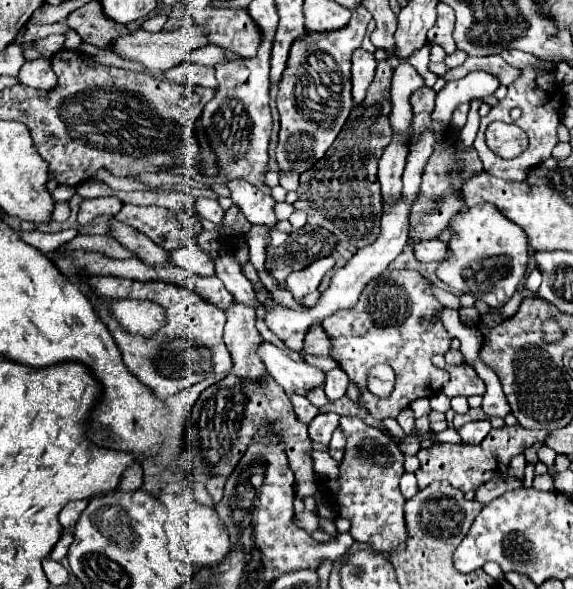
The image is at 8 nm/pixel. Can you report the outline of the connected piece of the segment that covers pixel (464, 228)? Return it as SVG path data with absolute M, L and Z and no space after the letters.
M479 203L457 213L449 223L449 231L453 231L453 237L447 241L447 257L437 267L437 277L451 289L473 295L489 307L505 305L525 277L525 231L505 219L505 215L501 215L491 203Z

